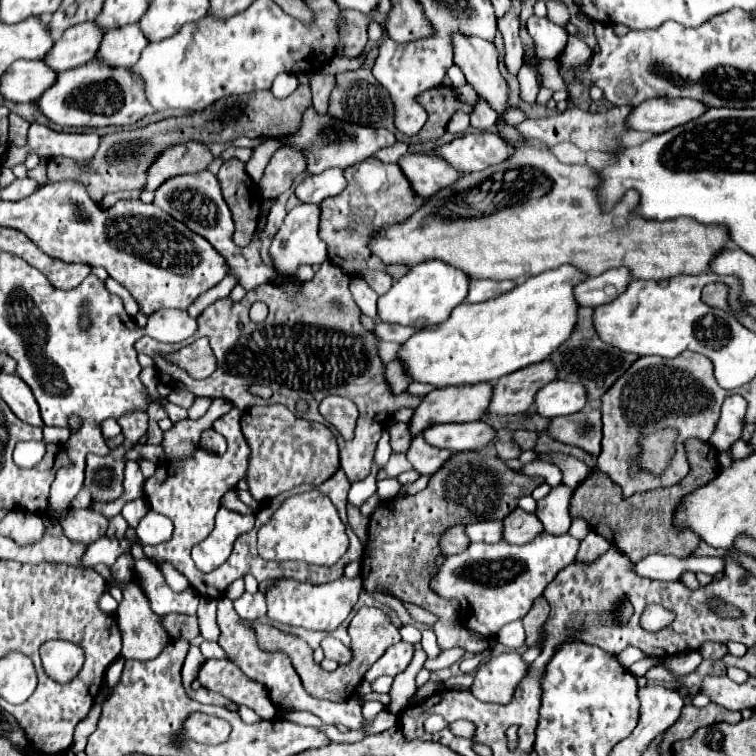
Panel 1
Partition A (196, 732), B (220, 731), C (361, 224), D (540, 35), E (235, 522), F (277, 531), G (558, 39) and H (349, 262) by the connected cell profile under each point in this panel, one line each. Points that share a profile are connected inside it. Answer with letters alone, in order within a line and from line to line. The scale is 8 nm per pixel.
A B
C H
D G
E
F

